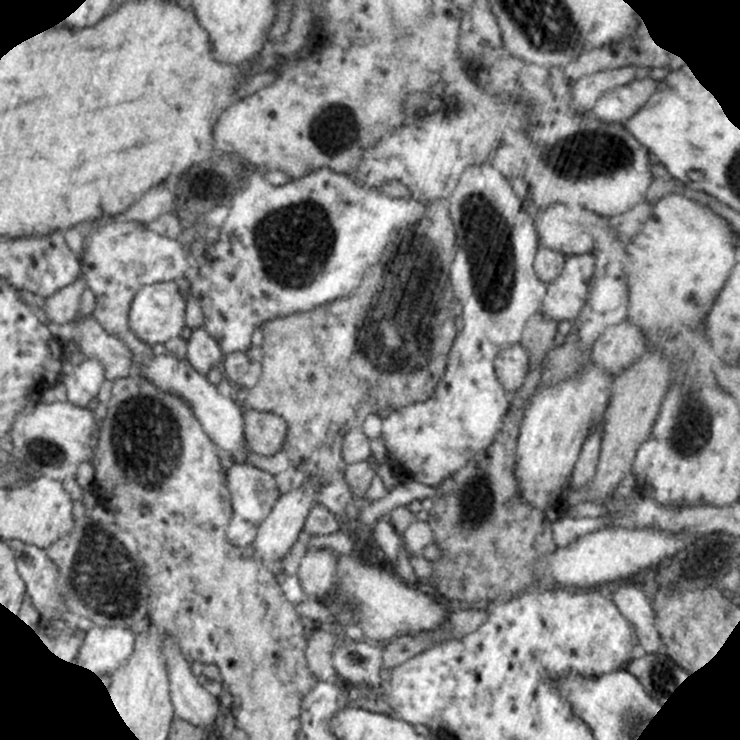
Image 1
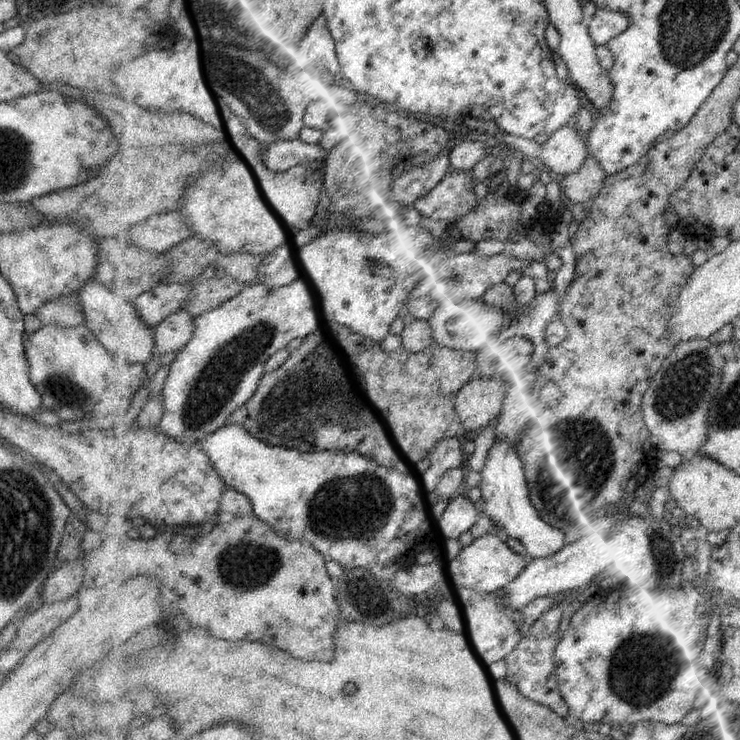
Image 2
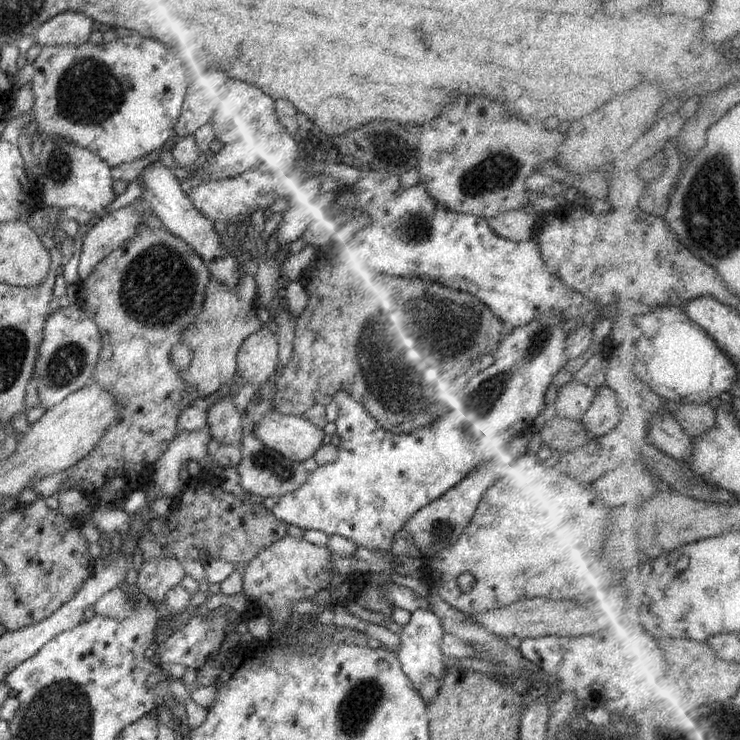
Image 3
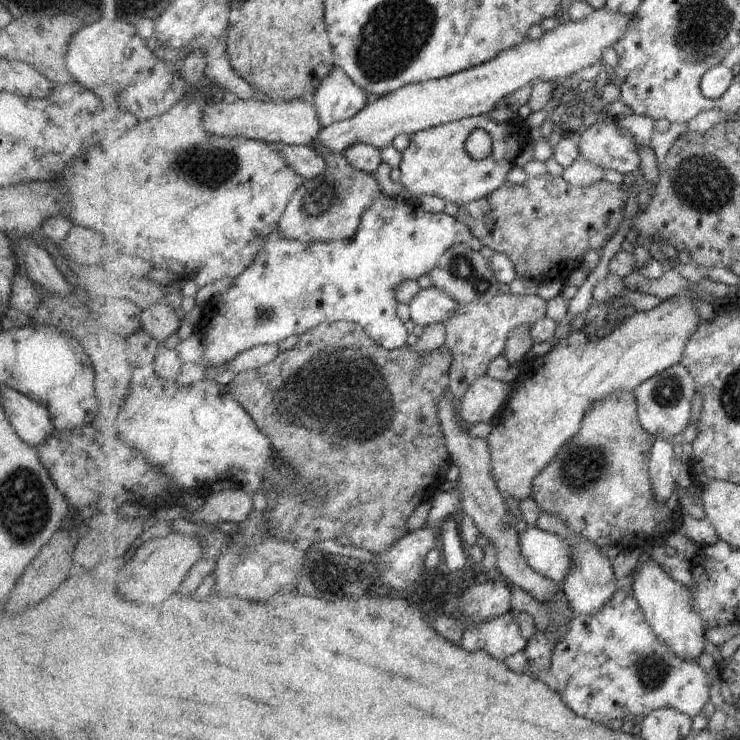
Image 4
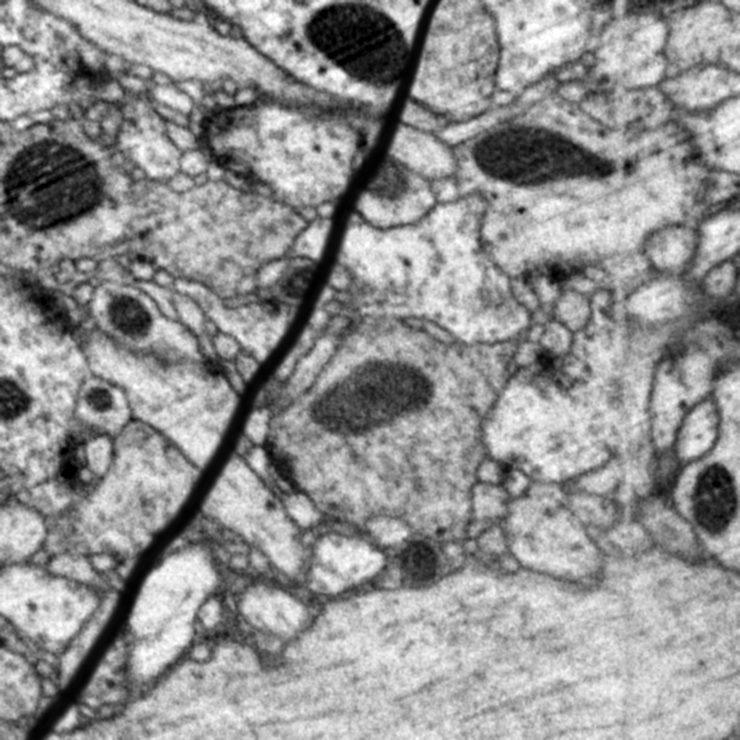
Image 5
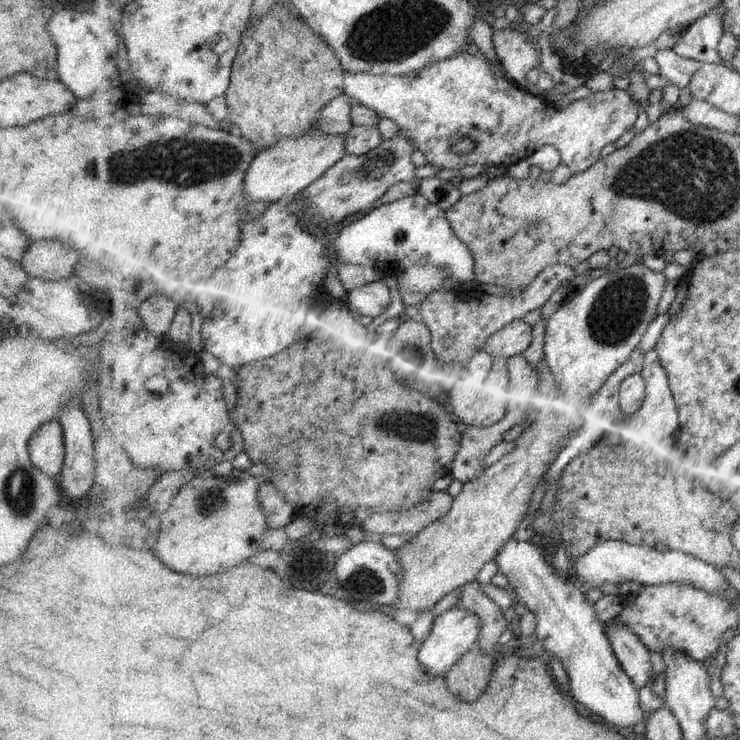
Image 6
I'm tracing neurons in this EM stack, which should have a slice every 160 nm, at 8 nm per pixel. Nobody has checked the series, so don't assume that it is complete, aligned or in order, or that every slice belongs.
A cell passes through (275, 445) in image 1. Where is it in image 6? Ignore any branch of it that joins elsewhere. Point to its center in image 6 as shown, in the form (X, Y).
(480, 403)

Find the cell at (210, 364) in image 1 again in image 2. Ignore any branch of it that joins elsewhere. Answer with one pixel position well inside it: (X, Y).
(462, 516)

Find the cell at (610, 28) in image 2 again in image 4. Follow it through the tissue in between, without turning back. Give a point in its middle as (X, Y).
(626, 0)

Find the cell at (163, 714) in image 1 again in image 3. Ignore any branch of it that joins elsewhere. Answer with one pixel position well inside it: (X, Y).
(60, 436)

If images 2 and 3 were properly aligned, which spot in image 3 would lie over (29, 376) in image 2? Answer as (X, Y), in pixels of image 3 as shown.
(714, 351)

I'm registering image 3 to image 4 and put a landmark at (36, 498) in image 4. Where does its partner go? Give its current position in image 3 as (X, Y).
(696, 226)

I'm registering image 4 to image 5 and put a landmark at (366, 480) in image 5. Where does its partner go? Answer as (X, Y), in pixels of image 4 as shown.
(360, 487)

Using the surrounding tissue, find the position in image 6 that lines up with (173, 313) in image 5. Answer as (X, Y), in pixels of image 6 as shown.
(573, 303)

